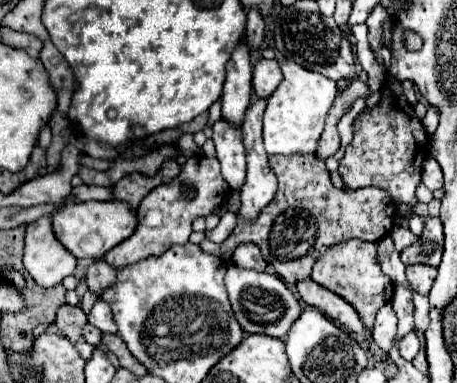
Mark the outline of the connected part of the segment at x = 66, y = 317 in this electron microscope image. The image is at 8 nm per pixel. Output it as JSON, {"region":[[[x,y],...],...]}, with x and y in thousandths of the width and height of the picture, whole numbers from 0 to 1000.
{"region":[[[147,791],[133,796],[133,802],[125,807],[125,838],[120,838],[120,849],[125,849],[125,859],[129,859],[142,880],[155,885],[160,901],[168,901],[168,916],[177,922],[177,932],[182,932],[182,937],[195,937],[195,927],[204,922],[208,906],[195,901],[195,896],[182,885],[182,875],[177,875],[182,854],[190,849],[190,828],[186,828],[182,807],[177,807],[177,802],[147,796]]]}

